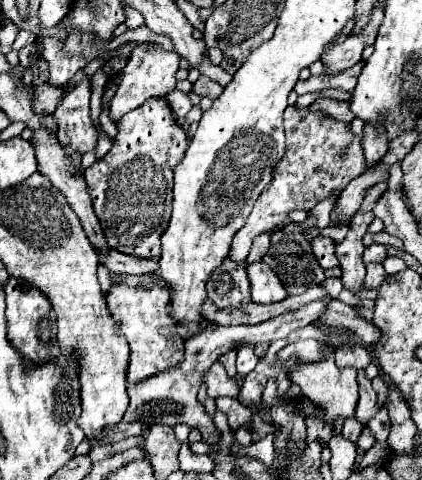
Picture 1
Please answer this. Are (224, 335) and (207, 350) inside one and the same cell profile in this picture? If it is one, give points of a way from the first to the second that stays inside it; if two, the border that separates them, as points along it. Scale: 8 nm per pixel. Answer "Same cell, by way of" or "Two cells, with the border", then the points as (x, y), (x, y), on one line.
Same cell, by way of (214, 340)

